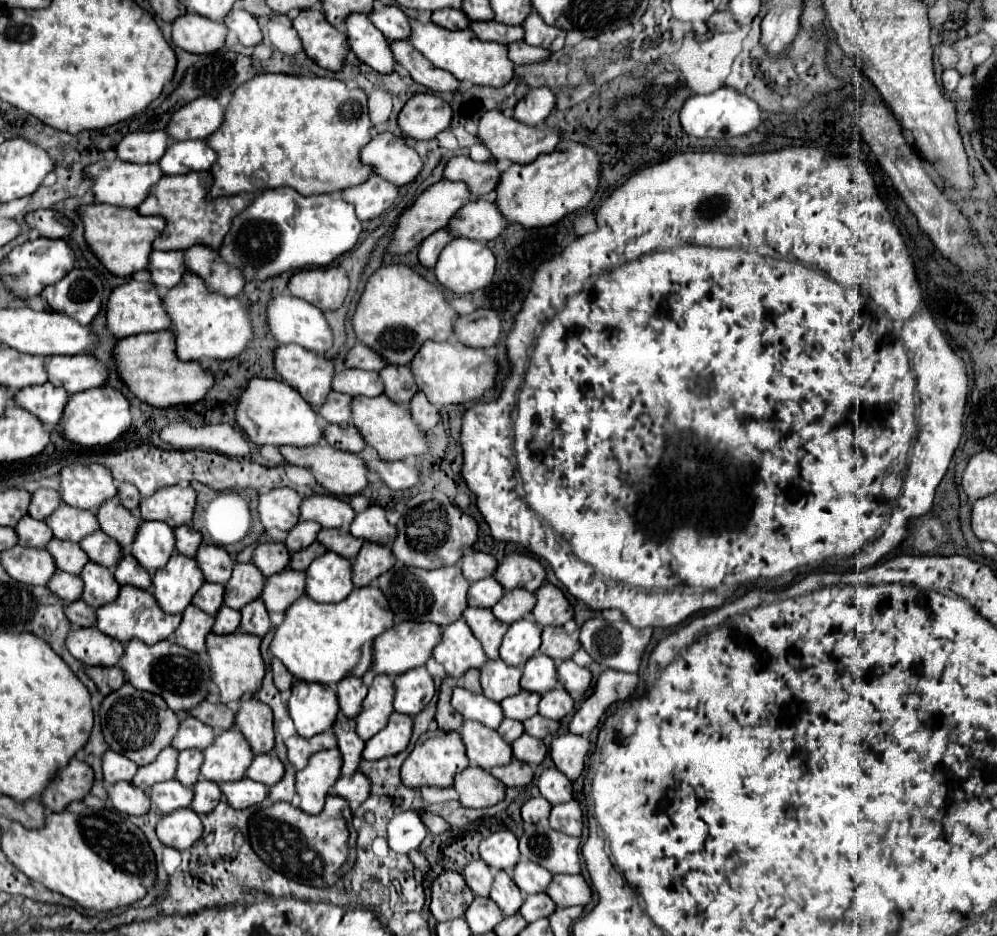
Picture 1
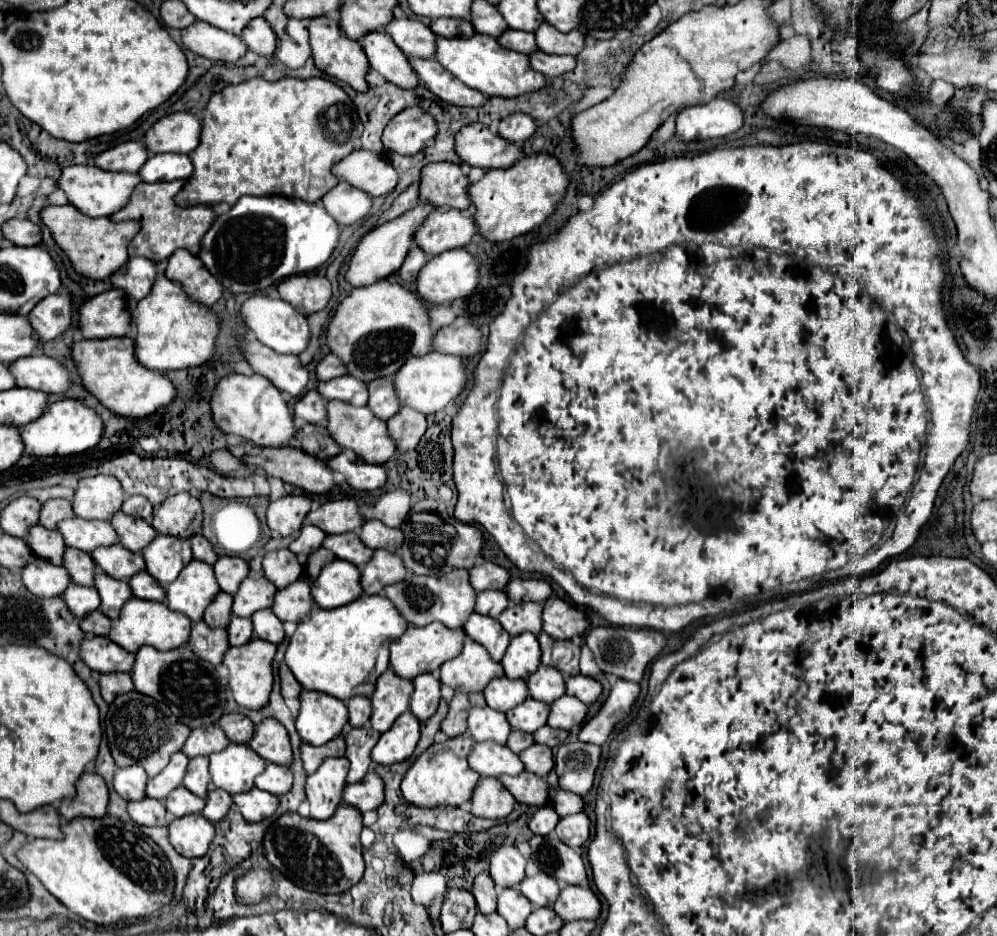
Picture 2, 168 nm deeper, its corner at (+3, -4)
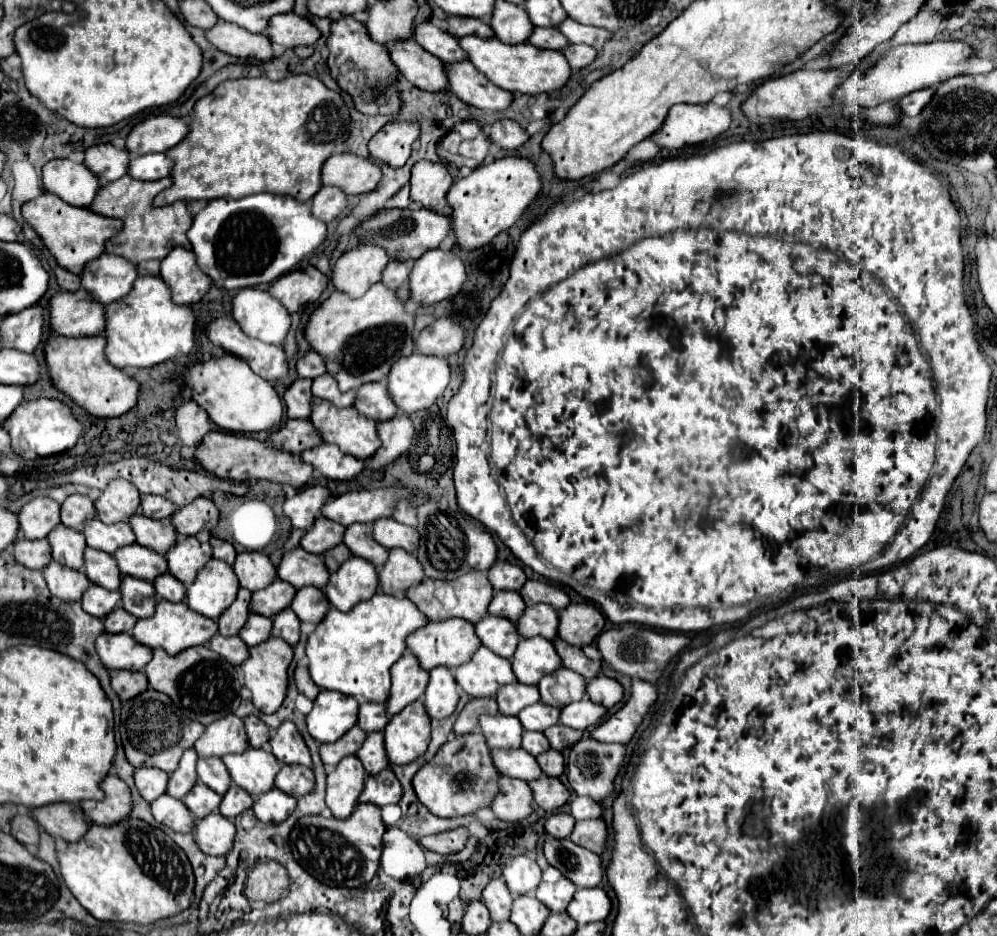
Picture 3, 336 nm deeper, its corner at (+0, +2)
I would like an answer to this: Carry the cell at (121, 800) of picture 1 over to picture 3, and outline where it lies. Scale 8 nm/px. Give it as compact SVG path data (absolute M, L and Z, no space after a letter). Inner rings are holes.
M163 794L161 798L157 798L151 804L151 808L153 808L153 816L159 824L165 824L181 834L191 834L195 830L193 814L181 800L177 800L169 794Z

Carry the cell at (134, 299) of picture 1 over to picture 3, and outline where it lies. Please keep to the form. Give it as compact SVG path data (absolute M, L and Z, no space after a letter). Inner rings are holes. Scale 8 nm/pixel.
M85 290L77 292L57 292L49 298L49 328L55 334L79 338L79 336L97 336L103 334L103 312L105 308L99 302L93 302Z

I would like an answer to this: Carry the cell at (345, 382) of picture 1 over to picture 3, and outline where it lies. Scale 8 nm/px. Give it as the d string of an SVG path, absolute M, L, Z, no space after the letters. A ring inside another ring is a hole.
M323 374L323 376L315 378L315 380L313 380L313 386L311 386L311 392L313 392L313 396L331 402L331 404L337 406L337 408L347 408L347 406L351 406L353 400L355 400L355 394L357 394L355 390L341 392L341 390L337 388L337 380L333 380L333 376L329 376L329 374Z

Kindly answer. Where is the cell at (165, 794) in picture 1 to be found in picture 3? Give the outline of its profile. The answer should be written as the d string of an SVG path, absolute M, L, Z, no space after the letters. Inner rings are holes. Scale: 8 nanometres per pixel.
M197 782L193 786L193 790L183 798L183 802L187 804L187 808L197 816L197 818L203 818L203 816L209 816L211 812L217 812L219 810L219 804L221 804L221 796L217 792L213 792L211 788L207 788L205 784Z

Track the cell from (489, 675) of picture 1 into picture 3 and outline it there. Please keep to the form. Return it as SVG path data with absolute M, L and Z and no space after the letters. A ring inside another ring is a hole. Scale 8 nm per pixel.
M511 684L503 686L497 692L497 704L499 712L507 716L517 716L523 708L539 702L539 690L537 686L523 686L523 684Z

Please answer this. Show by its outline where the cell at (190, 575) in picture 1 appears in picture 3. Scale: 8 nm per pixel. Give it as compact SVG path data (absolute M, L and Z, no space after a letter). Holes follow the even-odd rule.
M209 560L197 580L187 588L187 606L201 616L217 620L235 600L239 580L223 560Z

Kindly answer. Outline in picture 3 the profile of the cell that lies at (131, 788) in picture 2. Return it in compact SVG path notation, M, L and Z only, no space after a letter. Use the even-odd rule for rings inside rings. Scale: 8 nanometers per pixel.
M139 768L135 772L135 784L139 788L139 794L149 802L165 794L167 780L169 780L169 774L159 768Z

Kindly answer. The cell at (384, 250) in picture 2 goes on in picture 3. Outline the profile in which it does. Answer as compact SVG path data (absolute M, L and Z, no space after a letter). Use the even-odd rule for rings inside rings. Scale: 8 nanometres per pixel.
M359 244L351 252L345 252L333 266L331 284L335 290L359 298L371 284L381 280L381 272L387 266L389 258L385 248Z

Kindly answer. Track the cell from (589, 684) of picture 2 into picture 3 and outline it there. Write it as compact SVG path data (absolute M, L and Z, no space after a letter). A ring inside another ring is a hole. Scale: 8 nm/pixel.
M601 674L587 684L587 696L595 704L601 704L605 708L613 708L623 700L623 686L617 680Z

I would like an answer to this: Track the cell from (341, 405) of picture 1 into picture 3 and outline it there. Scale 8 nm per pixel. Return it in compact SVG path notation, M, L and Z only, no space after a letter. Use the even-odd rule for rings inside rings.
M297 378L287 390L285 390L285 406L287 406L287 418L301 418L307 420L311 414L311 380Z

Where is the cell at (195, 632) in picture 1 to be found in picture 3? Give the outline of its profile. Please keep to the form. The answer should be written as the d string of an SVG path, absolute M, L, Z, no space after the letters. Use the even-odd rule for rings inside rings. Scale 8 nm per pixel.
M217 634L207 642L207 648L211 648L213 652L219 652L223 658L227 658L235 666L241 666L241 662L247 660L247 656L249 656L249 646L243 644L243 640L239 640L239 636L223 638L221 634Z

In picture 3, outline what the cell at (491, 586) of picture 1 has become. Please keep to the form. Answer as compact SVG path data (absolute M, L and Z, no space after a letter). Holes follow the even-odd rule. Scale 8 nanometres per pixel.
M497 592L493 596L493 602L489 604L489 614L493 616L501 616L501 618L509 618L511 622L519 620L519 616L525 610L525 602L519 596L519 592Z

